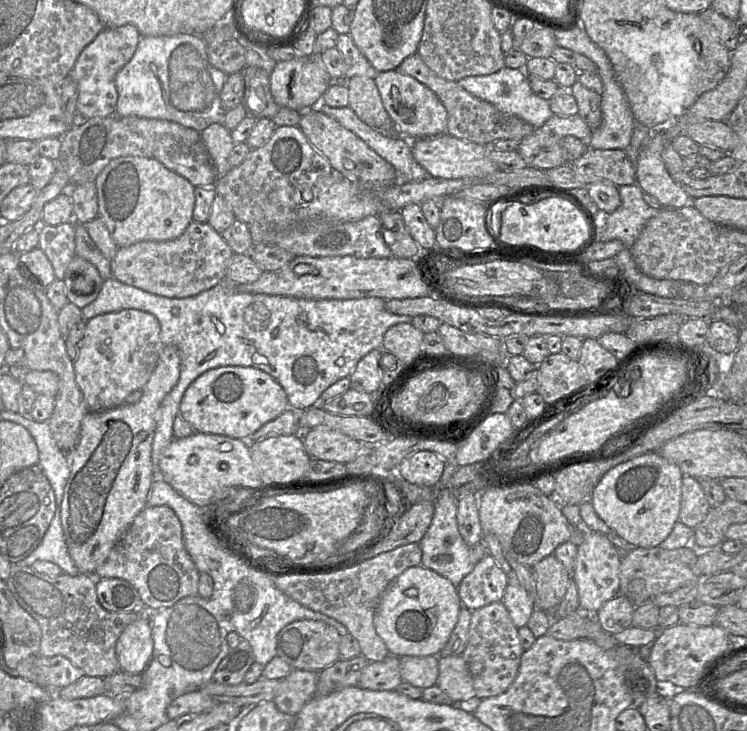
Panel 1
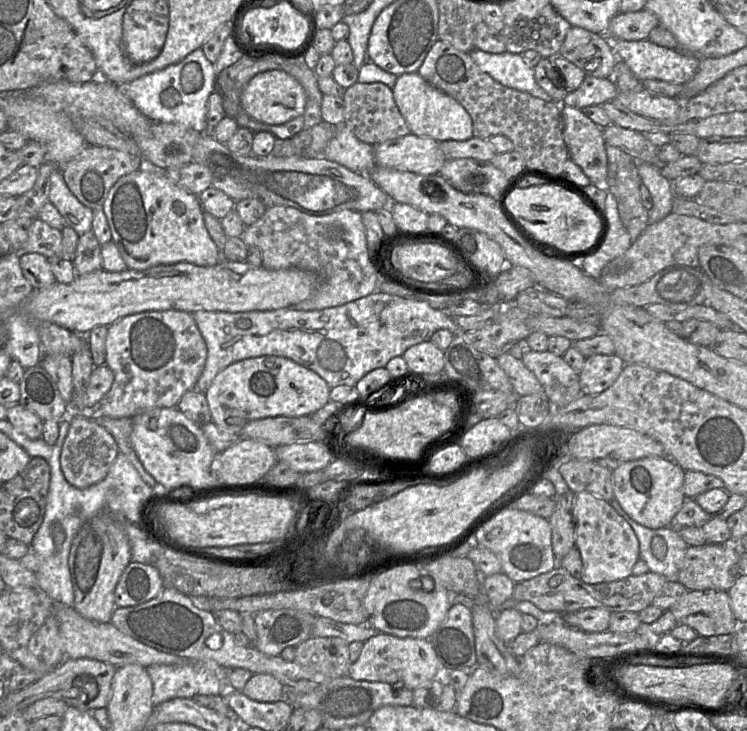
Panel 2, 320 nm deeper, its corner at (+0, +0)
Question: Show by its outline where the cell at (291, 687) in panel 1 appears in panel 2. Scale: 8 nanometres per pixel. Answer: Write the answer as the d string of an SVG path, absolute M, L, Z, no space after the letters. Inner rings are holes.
M378 633L363 642L359 658L349 666L347 676L357 681L383 682L414 690L442 676L442 664L429 639L396 637Z

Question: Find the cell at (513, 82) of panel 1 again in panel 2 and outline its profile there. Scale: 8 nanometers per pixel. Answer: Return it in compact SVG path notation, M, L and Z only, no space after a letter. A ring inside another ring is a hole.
M476 48L469 54L483 72L503 86L526 92L546 102L553 102L552 98L537 84L534 68L526 63L522 54L508 51L495 54Z

